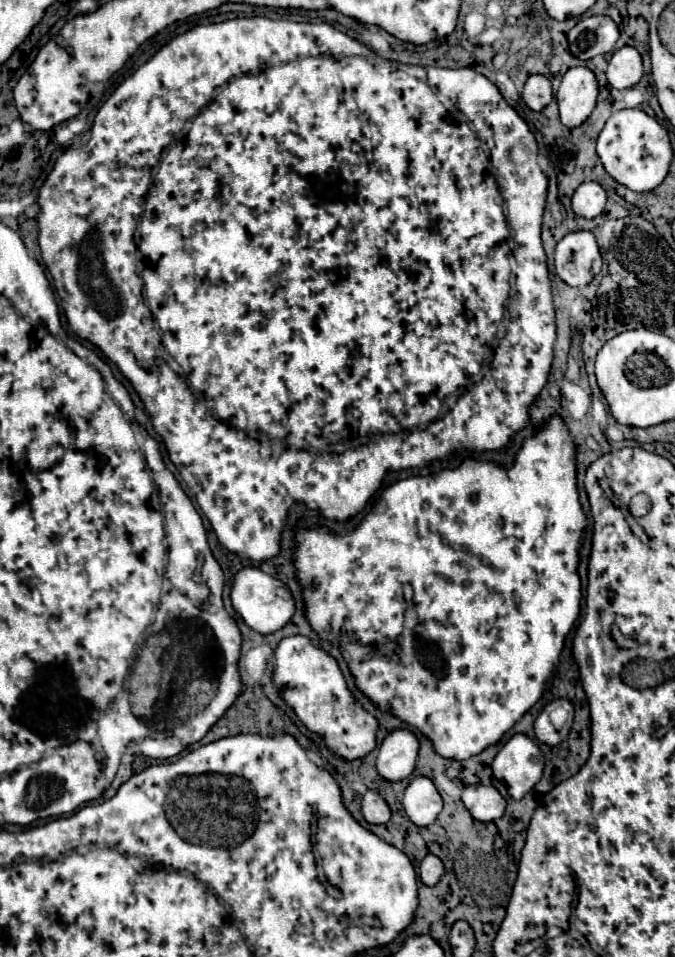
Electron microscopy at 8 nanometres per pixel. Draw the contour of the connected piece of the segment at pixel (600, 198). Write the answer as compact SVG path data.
M584 181L572 197L574 213L584 219L598 217L604 211L604 205L606 205L606 191L594 181Z

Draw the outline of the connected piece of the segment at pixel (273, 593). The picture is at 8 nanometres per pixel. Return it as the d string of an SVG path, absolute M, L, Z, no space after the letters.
M244 567L234 575L230 601L236 613L246 621L246 625L264 635L282 629L294 613L294 599L288 587L258 567Z

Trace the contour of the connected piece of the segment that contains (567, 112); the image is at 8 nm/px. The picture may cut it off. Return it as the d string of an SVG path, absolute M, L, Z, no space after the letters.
M572 67L562 77L556 101L560 107L560 121L566 127L582 125L596 107L598 81L586 67Z

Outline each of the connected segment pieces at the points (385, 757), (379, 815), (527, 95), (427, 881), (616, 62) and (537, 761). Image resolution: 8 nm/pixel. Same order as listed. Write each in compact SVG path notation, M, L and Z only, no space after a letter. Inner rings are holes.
M406 729L392 731L380 745L376 759L378 775L390 783L402 781L412 775L418 757L418 739Z
M368 789L362 799L362 815L370 825L380 825L380 823L388 823L390 809L376 791Z
M530 75L524 85L522 99L532 111L542 111L552 101L550 81L544 75Z
M426 855L424 861L420 863L420 881L428 887L434 887L442 875L444 875L442 861L434 855Z
M634 47L618 49L608 61L608 83L616 89L628 89L642 79L642 59Z
M514 735L496 755L492 773L506 783L512 799L520 801L542 777L544 755L540 747L526 735Z

